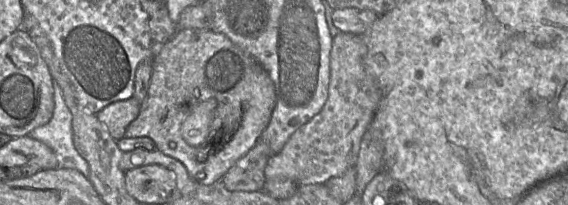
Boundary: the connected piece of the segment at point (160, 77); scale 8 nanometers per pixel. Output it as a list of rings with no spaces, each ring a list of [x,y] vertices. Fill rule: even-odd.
[[[212,29],[178,30],[172,39],[157,46],[147,96],[140,104],[138,117],[126,128],[125,137],[151,138],[156,149],[179,160],[194,181],[211,185],[256,145],[275,105],[276,91],[268,72],[227,36]],[[211,99],[216,100],[216,116],[221,116],[218,110],[222,108],[234,116],[233,129],[217,145],[193,147],[184,140],[181,125],[190,107]],[[237,108],[242,111],[239,122]]]

